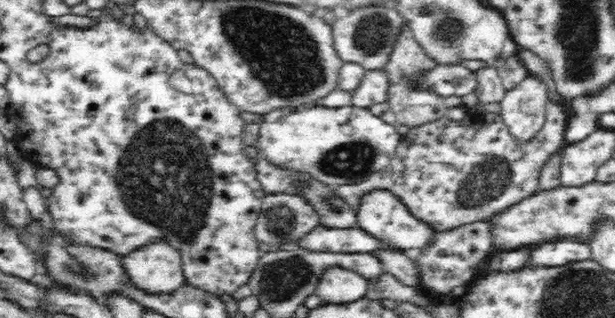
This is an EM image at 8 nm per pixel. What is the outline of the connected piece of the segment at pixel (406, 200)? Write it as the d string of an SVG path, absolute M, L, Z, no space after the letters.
M549 101L542 130L536 138L528 142L515 142L498 112L479 115L468 113L457 122L447 116L428 121L424 126L410 128L403 136L401 144L397 146L393 160L385 169L372 173L358 184L338 185L335 187L336 193L344 197L356 210L364 190L386 187L398 195L416 220L426 222L429 228L438 233L464 226L466 223L488 219L537 192L540 167L550 154L555 150L562 150L565 146L563 134L567 120L568 114L563 106Z

